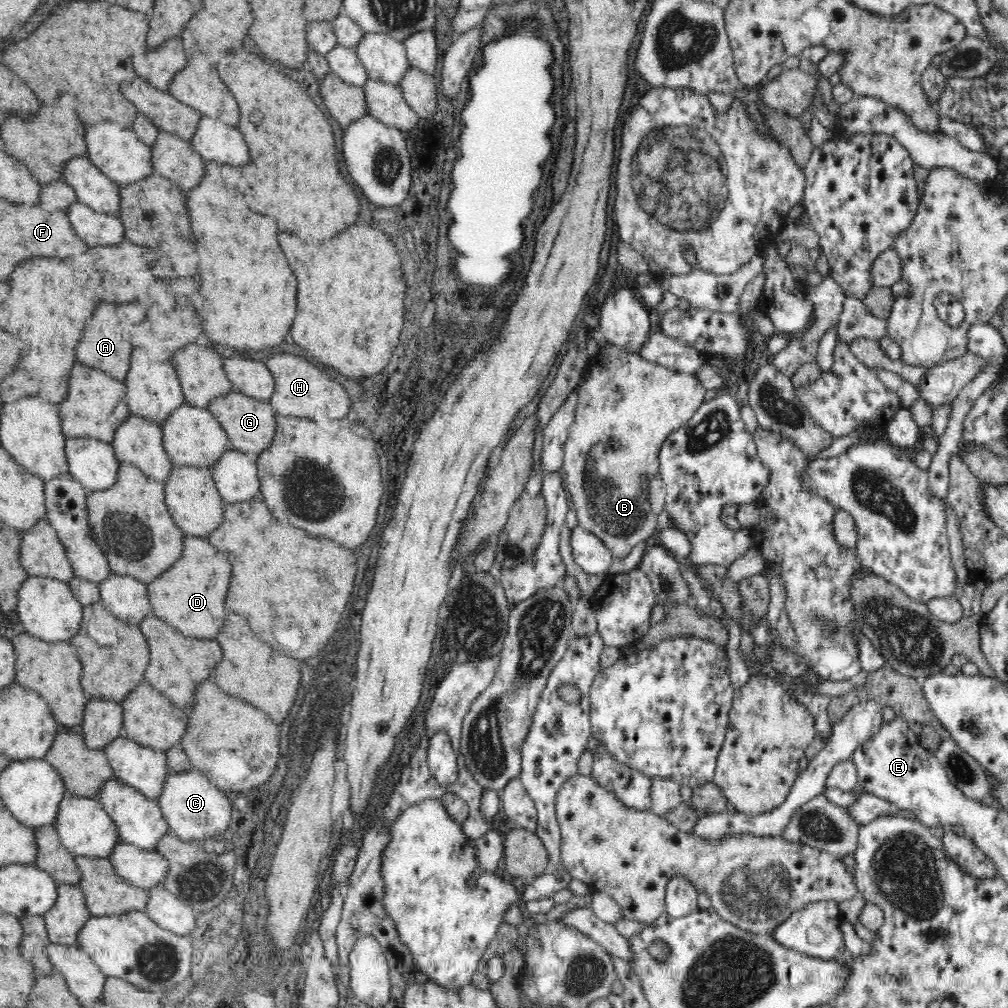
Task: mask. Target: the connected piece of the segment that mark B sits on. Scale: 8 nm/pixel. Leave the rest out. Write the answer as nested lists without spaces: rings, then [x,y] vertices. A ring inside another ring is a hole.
[[[626,351],[626,366],[600,366],[598,355],[589,360],[587,377],[576,388],[576,418],[564,446],[564,485],[574,504],[580,528],[599,537],[612,552],[623,559],[640,542],[651,542],[659,516],[665,507],[665,492],[659,478],[658,454],[672,432],[682,428],[704,403],[705,388],[695,375],[648,362],[640,353]]]

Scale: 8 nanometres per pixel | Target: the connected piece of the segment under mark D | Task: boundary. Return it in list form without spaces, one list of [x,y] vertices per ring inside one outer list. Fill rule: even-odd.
[[[187,533],[183,536],[184,552],[176,565],[146,583],[148,602],[156,616],[184,636],[206,640],[216,638],[216,632],[220,632],[226,620],[224,596],[230,584],[230,564],[228,558],[216,550],[207,537]]]

